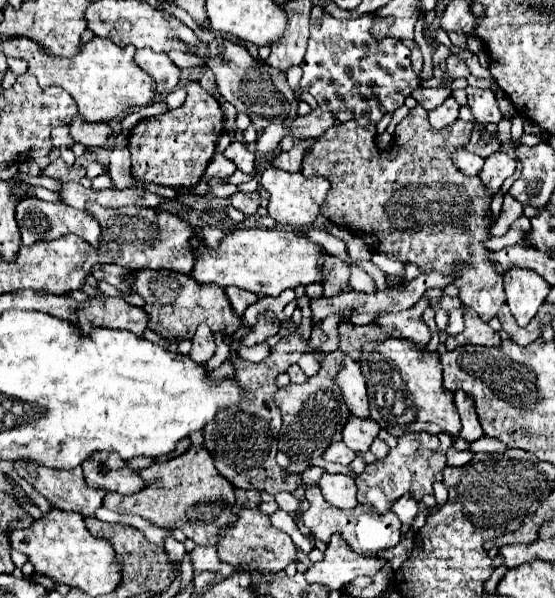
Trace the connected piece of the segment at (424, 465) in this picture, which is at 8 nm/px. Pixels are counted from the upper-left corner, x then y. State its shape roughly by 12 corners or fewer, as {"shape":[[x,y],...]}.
{"shape":[[406,433],[356,477],[358,503],[388,513],[442,481],[446,433]]}

